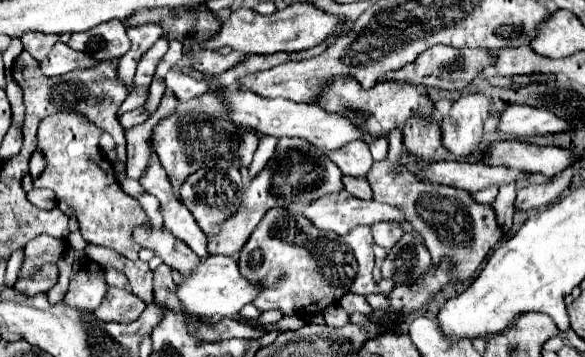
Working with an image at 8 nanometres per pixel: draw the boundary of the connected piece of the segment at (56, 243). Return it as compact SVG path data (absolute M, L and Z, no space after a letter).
M38 235L30 243L26 243L22 251L24 251L24 263L18 277L30 277L38 273L42 265L56 263L66 251L66 241L50 237L50 235Z

